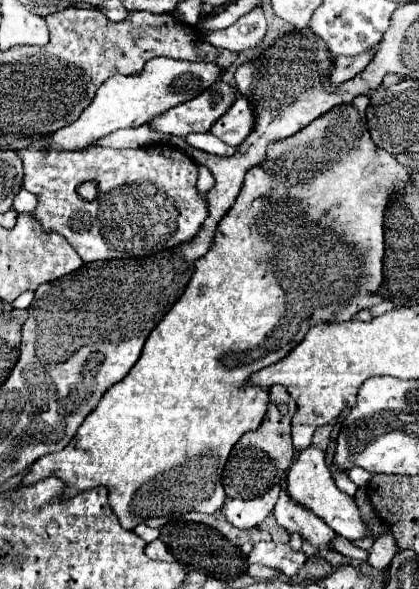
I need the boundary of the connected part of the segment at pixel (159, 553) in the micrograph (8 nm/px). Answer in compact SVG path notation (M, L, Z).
M161 539L149 543L147 549L145 549L145 553L147 553L151 559L157 559L157 561L169 561L169 563L175 561L175 559L171 557L171 553L165 549L165 543L163 543Z

